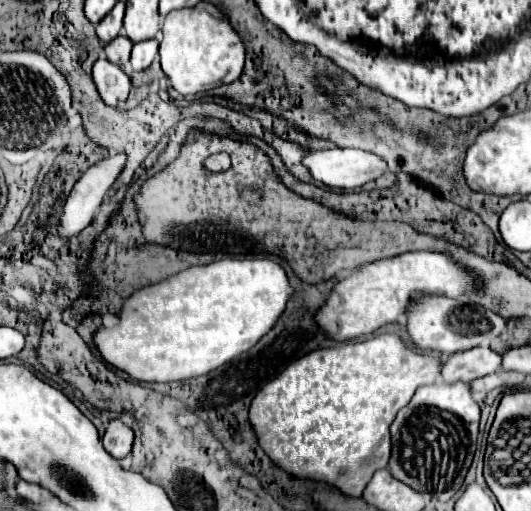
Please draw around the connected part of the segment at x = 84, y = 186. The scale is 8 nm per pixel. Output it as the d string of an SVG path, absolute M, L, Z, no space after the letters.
M116 154L116 156L108 156L104 160L98 160L96 164L92 164L84 174L82 178L74 184L66 204L64 204L64 210L62 210L62 224L60 224L60 236L62 238L72 238L76 236L78 232L82 232L94 218L94 214L98 212L104 196L108 194L108 190L112 188L112 184L118 180L120 172L124 170L126 166L126 156L124 154Z

